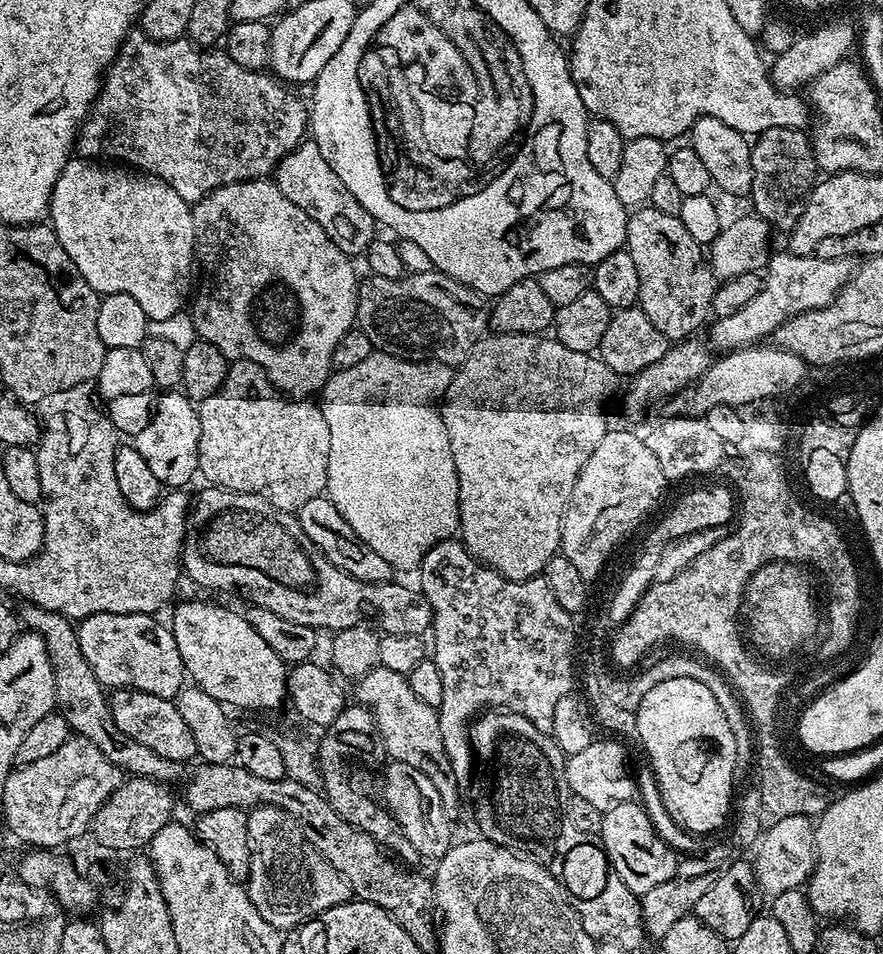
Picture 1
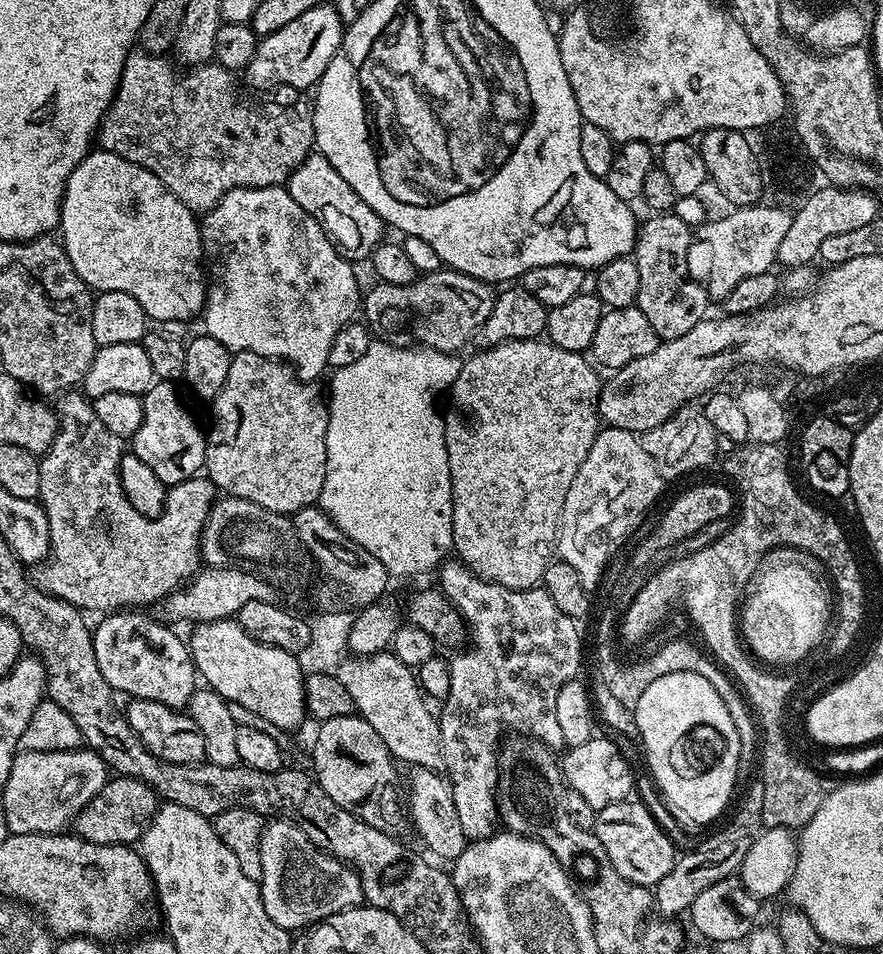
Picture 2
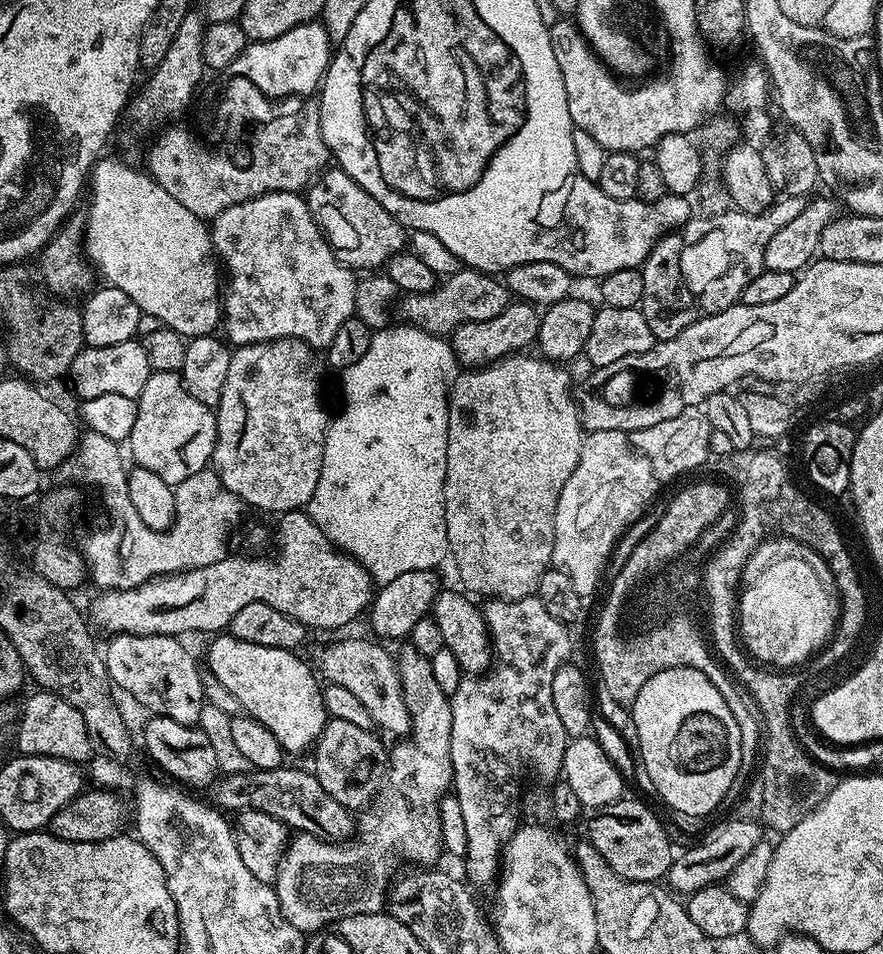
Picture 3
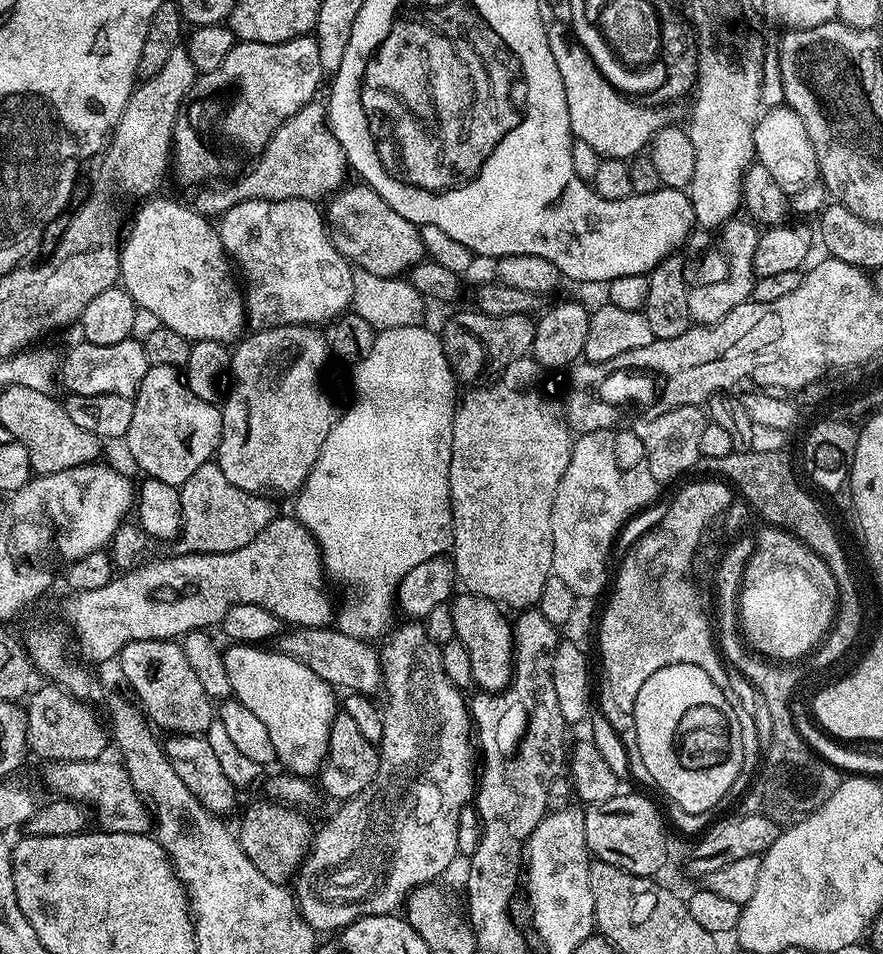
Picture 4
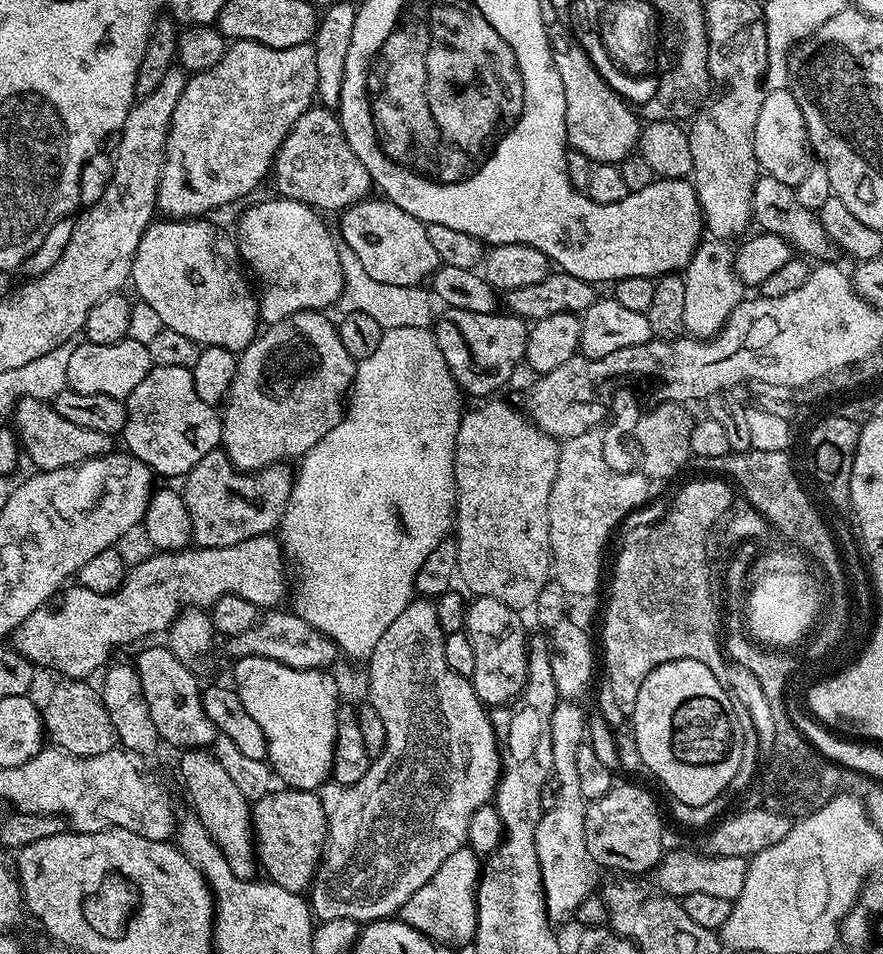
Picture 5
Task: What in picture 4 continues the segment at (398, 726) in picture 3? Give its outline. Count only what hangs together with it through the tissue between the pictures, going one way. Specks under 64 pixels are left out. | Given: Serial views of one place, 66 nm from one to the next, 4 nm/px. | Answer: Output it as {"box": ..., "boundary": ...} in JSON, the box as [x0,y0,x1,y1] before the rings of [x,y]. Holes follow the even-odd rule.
{"box":[278,626,384,697],"boundary":[[[335,626],[327,628],[293,627],[288,630],[288,633],[286,632],[279,637],[279,640],[281,639],[280,644],[278,644],[279,651],[286,653],[287,656],[298,662],[302,662],[302,666],[310,666],[310,670],[314,670],[314,674],[318,674],[318,678],[322,678],[327,684],[331,684],[337,689],[344,688],[343,690],[348,692],[361,692],[363,696],[370,697],[375,697],[376,691],[378,693],[381,691],[384,683],[384,671],[380,668],[380,653],[371,643],[350,638],[348,634],[342,634]]]}

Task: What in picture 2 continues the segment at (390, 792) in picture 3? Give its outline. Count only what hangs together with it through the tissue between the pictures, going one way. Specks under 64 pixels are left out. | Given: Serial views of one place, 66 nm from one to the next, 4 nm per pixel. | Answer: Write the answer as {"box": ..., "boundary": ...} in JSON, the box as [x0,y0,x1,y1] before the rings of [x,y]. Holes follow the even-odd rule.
{"box":[258,818,365,930],"boundary":[[[279,818],[273,819],[269,824],[272,825],[270,825],[269,828],[267,825],[266,830],[261,831],[260,833],[260,861],[262,862],[262,874],[260,875],[258,883],[260,886],[260,897],[262,898],[262,906],[266,906],[266,914],[270,914],[270,918],[278,927],[286,928],[289,930],[303,930],[311,925],[319,924],[321,920],[330,918],[331,916],[333,916],[334,914],[338,914],[342,910],[346,910],[347,908],[359,908],[365,903],[364,891],[362,890],[362,886],[360,885],[359,880],[355,878],[350,878],[350,869],[347,864],[344,864],[340,860],[336,860],[332,856],[329,856],[327,852],[319,848],[315,848],[315,846],[307,842],[301,843],[301,848],[298,849],[297,852],[295,852],[295,850],[292,849],[291,844],[292,832],[294,836],[293,825],[289,823],[289,821],[281,820]]]}

